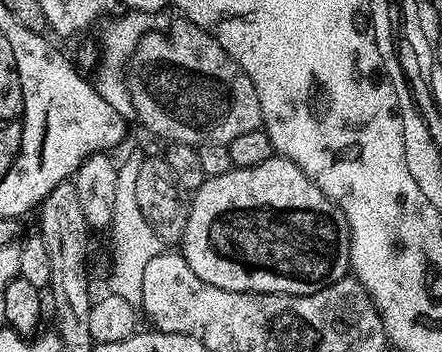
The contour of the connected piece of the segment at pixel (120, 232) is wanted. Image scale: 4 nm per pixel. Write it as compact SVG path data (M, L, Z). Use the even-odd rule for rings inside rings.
M119 182L116 201L114 202L114 222L108 228L108 234L114 244L110 247L110 287L109 294L124 297L128 305L141 308L142 290L144 289L144 265L152 261L163 250L164 244L159 232L134 206L134 192L131 184Z

